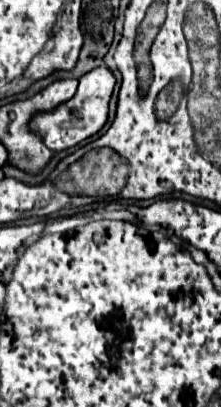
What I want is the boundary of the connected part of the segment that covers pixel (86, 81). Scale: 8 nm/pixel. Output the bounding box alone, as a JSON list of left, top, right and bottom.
[31,64,115,152]

